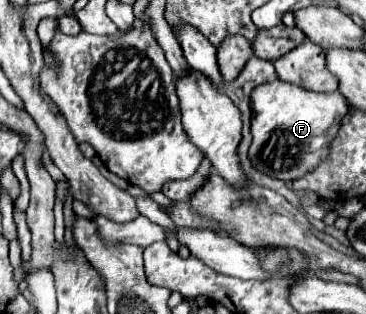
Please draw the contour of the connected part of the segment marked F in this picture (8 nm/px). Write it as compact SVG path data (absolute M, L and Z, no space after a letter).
M277 79L263 83L251 95L251 165L281 181L295 181L297 177L303 177L327 157L329 143L333 141L345 113L347 101L339 91L315 93Z

